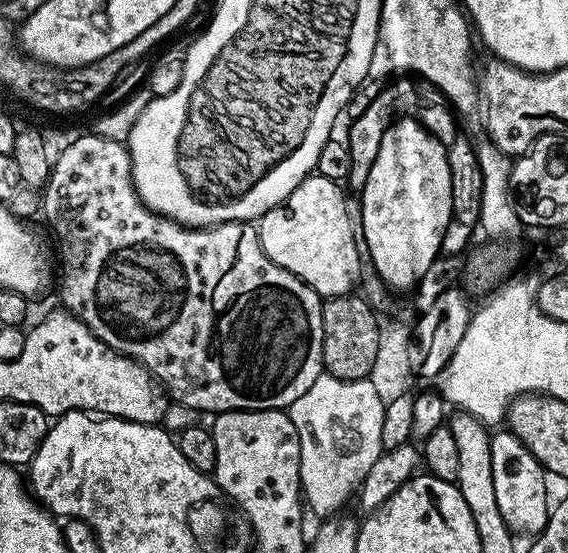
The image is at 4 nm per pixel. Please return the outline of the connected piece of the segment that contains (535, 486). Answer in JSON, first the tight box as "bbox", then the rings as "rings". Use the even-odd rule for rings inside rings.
{"bbox":[491,429,551,536],"rings":[[[502,429],[491,438],[491,477],[495,477],[495,498],[499,504],[499,513],[503,513],[503,521],[509,530],[518,536],[540,535],[547,525],[551,510],[549,491],[545,488],[547,472],[541,462],[508,429]]]}

